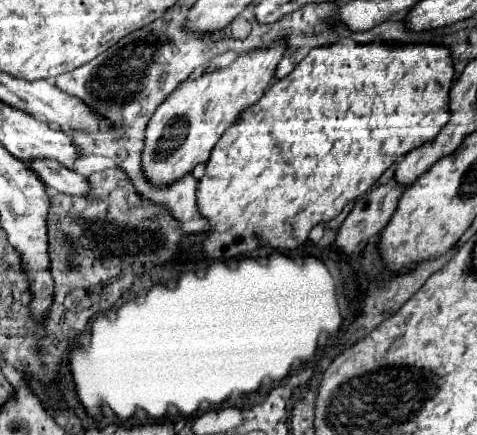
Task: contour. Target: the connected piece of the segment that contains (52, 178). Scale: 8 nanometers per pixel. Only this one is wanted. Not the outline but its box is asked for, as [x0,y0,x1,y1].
[30,159,92,195]

